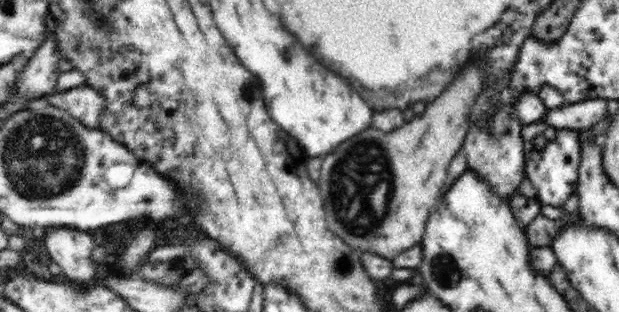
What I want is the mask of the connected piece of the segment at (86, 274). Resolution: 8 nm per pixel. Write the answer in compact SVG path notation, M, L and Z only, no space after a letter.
M45 229L42 242L51 260L61 268L61 278L68 283L90 285L98 275L98 263L93 263L92 250L96 247L88 233L74 229Z

